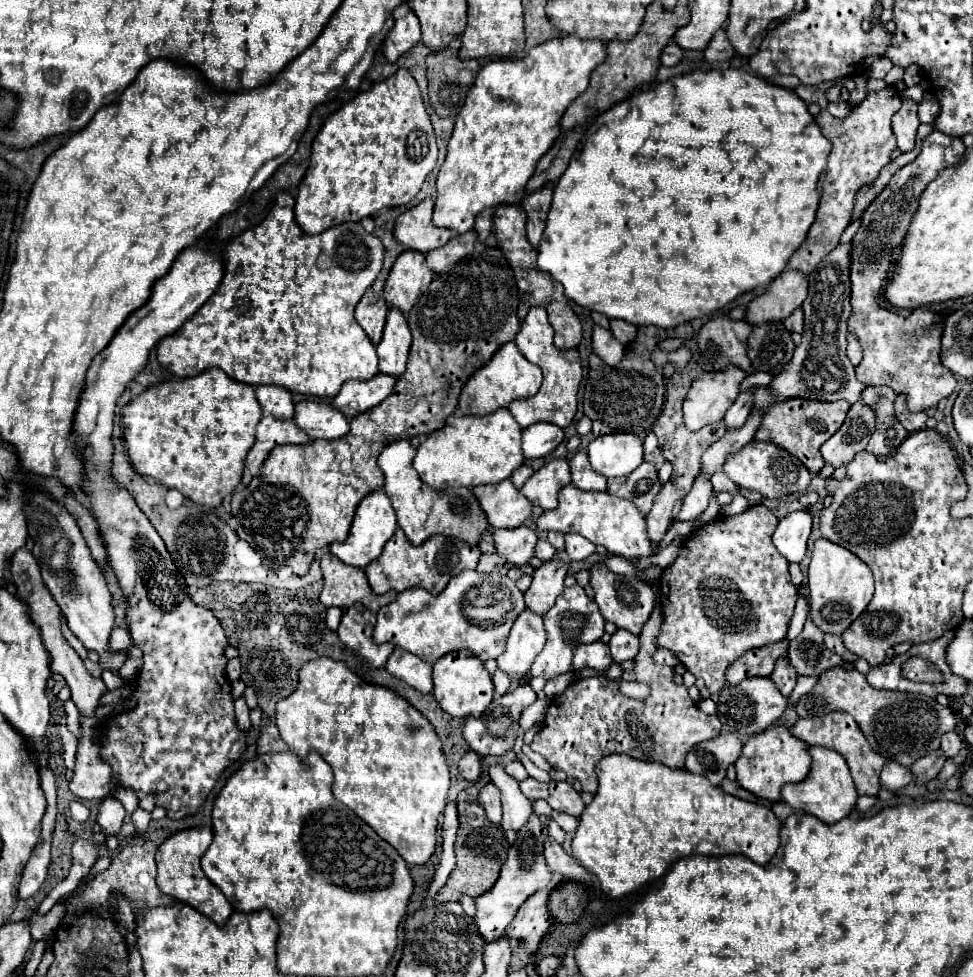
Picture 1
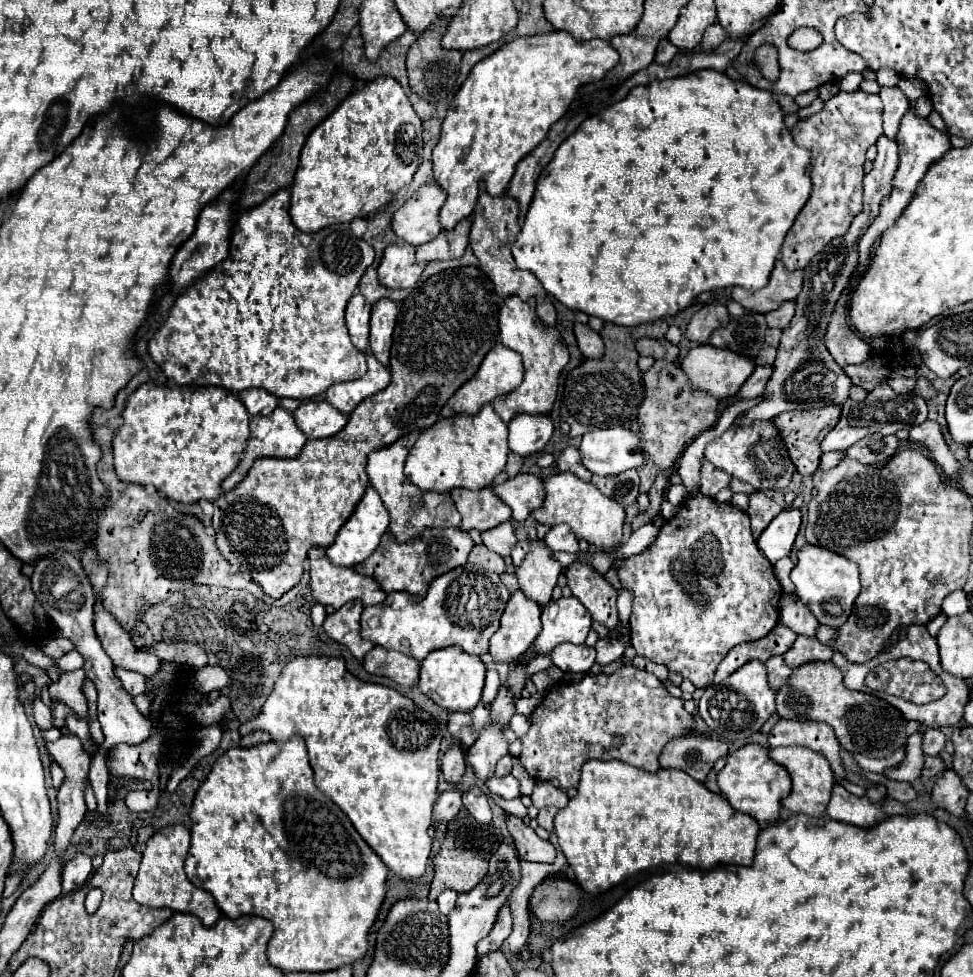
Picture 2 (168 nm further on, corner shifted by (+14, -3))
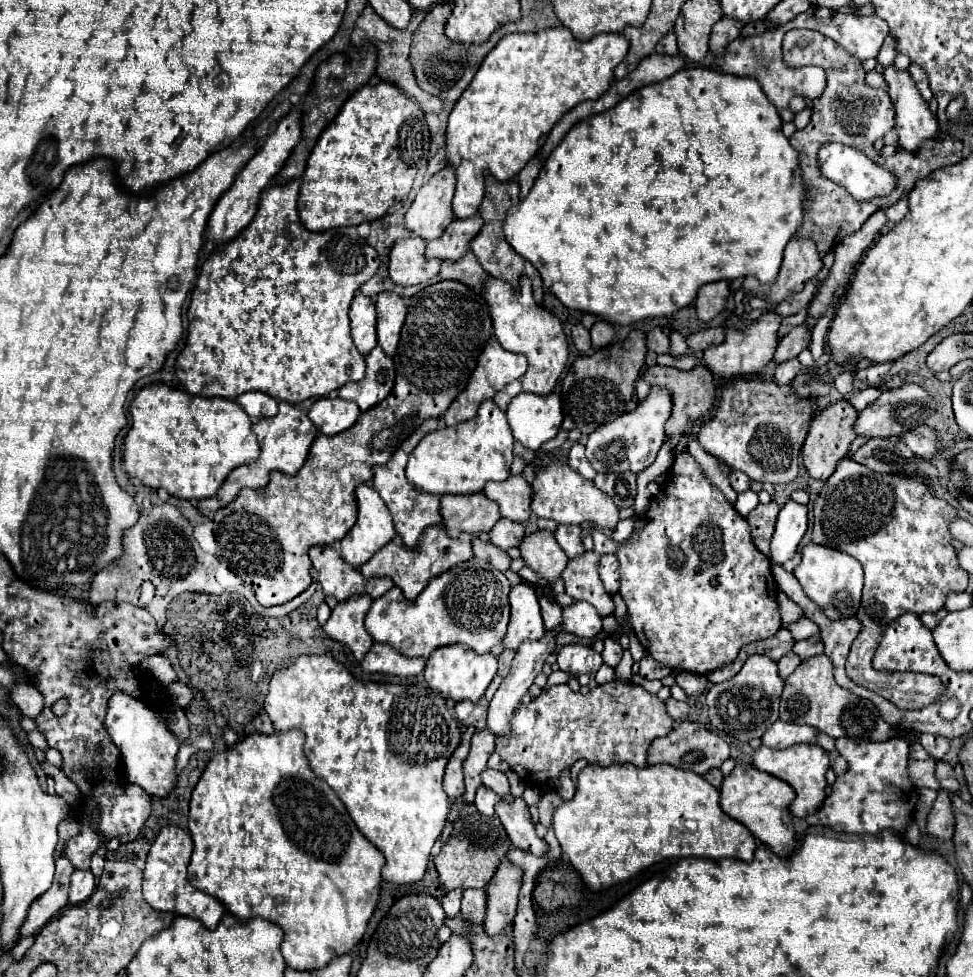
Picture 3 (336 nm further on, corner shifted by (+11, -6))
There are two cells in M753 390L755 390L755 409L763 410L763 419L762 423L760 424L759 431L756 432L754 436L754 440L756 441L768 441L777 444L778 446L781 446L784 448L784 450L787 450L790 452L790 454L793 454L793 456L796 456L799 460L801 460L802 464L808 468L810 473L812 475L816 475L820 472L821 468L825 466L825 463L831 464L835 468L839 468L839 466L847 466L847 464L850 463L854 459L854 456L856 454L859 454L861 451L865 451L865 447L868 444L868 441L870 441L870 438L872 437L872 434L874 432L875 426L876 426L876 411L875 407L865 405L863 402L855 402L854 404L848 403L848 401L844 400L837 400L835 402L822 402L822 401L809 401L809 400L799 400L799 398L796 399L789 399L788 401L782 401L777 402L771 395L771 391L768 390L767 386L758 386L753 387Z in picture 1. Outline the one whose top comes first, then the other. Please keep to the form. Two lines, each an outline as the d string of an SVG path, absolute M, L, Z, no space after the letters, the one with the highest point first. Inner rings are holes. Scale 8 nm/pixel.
M767 386L753 387L753 390L755 390L755 409L763 410L762 423L753 439L781 446L801 460L813 476L818 474L825 466L820 447L842 426L851 404L844 400L822 402L799 400L799 398L777 402Z
M855 402L842 426L820 447L825 463L835 468L847 466L856 454L865 451L876 426L875 407Z

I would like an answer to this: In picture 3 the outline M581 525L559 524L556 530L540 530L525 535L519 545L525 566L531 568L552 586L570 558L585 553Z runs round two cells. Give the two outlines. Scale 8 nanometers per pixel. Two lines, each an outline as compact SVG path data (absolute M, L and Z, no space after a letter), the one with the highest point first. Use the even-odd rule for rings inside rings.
M559 524L557 529L554 530L557 543L559 543L562 552L565 552L568 558L576 558L580 554L585 553L585 546L581 539L583 529L581 525Z
M540 530L525 535L519 545L525 566L531 568L552 586L557 581L570 558L562 552L554 531Z

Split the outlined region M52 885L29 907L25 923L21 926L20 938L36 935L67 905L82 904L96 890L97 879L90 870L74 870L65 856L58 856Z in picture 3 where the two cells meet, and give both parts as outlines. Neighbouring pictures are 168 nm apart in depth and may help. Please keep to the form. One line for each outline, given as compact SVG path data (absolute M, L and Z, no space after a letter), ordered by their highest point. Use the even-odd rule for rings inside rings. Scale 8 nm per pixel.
M58 856L56 871L52 885L39 899L34 900L29 907L29 913L25 923L21 926L20 938L36 935L41 928L53 919L59 911L63 911L68 905L70 892L70 878L74 872L73 866L65 856Z
M74 870L70 878L68 905L82 904L96 890L97 879L90 870Z

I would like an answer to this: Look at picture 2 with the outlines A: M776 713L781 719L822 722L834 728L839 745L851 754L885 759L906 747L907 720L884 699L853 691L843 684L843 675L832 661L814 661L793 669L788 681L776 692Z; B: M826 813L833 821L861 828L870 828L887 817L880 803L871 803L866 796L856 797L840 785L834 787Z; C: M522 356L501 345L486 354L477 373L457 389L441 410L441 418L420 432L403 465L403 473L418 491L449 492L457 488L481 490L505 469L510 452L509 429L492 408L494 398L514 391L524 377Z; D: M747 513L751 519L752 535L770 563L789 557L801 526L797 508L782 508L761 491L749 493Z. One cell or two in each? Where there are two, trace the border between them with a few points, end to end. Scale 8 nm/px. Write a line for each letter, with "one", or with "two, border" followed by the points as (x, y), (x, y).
A: one
B: one
C: two, border (490, 404), (484, 404), (475, 414), (460, 413), (441, 418)
D: two, border (785, 509), (761, 531), (756, 539)

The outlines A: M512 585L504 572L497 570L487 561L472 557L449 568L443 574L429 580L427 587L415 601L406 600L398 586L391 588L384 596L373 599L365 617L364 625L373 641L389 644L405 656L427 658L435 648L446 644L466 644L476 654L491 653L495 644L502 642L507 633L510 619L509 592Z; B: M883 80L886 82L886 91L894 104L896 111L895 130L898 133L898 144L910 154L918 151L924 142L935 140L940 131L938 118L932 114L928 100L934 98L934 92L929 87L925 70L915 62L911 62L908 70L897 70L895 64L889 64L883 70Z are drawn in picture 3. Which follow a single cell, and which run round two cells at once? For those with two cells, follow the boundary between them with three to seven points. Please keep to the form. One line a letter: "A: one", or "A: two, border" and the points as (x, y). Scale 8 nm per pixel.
A: one
B: two, border (908, 68), (920, 95), (927, 101)

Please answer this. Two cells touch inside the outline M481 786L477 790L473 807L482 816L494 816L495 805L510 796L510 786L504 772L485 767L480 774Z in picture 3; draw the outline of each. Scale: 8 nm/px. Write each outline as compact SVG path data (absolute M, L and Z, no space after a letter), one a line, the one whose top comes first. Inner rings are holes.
M485 767L480 774L481 783L490 790L497 792L502 798L510 796L510 786L504 772Z
M481 783L479 789L477 790L473 807L475 812L480 813L482 816L494 816L495 805L503 799L497 792L490 790Z

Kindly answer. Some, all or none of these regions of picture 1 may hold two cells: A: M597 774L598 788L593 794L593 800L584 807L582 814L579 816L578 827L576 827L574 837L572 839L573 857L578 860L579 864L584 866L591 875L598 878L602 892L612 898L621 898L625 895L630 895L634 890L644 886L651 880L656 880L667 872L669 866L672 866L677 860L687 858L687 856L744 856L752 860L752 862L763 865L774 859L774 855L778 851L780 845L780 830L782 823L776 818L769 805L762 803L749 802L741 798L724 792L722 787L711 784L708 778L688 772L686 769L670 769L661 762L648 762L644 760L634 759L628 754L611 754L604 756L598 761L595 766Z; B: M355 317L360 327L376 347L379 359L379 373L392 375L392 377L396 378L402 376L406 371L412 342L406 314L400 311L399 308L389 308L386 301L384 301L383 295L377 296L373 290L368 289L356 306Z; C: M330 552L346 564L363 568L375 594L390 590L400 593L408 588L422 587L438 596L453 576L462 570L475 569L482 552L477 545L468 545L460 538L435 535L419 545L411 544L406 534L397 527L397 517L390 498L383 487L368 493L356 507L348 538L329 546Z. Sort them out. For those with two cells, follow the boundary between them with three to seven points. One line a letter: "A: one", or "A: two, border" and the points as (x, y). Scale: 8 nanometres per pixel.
A: one
B: two, border (389, 308), (385, 316), (381, 337), (375, 345)
C: two, border (397, 527), (379, 555), (363, 568)

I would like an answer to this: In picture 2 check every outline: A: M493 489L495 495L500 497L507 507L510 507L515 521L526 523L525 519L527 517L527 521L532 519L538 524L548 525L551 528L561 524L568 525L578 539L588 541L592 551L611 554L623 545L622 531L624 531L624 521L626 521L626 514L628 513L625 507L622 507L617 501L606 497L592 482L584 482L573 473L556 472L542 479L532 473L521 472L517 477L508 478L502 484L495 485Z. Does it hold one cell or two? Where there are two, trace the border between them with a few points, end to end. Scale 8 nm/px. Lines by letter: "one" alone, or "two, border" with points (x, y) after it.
A: two, border (543, 479), (545, 498), (541, 505), (530, 514), (530, 518)

